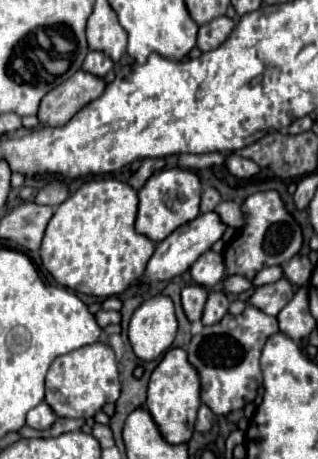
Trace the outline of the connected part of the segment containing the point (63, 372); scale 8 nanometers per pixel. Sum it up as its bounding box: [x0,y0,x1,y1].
[46,342,120,418]

